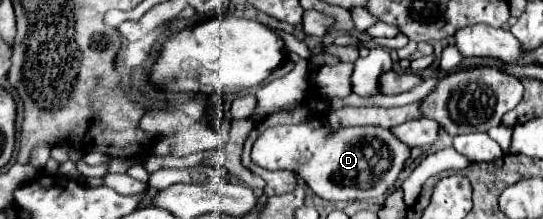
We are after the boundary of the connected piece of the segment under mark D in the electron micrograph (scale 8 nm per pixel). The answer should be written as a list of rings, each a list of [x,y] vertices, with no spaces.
[[[311,122],[307,126],[271,126],[259,134],[253,144],[251,160],[267,170],[293,170],[299,172],[307,186],[323,200],[347,202],[347,200],[367,200],[385,194],[397,180],[403,170],[405,160],[409,158],[409,146],[399,142],[391,130],[385,128],[349,128],[349,130],[331,130],[331,126],[321,122]]]

